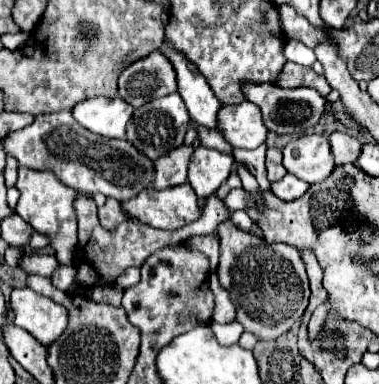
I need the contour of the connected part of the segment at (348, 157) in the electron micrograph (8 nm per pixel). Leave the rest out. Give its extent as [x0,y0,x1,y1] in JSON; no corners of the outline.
[329,133,361,165]

